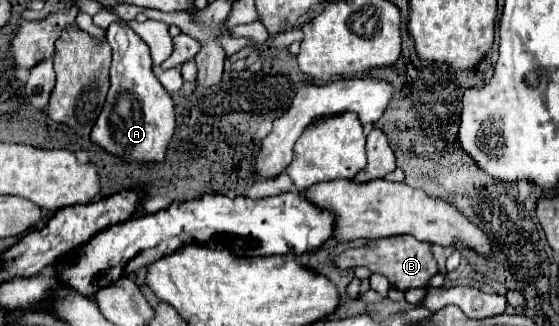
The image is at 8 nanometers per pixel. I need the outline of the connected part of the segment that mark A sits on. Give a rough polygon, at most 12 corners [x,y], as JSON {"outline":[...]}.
{"outline":[[107,28],[111,86],[91,142],[125,162],[163,162],[175,134],[149,46]]}

